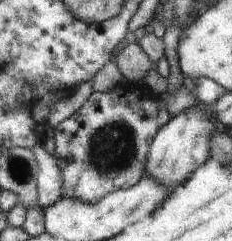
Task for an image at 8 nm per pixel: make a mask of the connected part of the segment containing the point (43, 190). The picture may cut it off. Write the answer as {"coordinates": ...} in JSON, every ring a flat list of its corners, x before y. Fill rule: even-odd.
{"coordinates":[[35,145,31,150,35,155,39,173,37,173,37,203,41,208,48,208,63,197,61,189,63,188,63,178,59,159,45,151,42,145]]}

